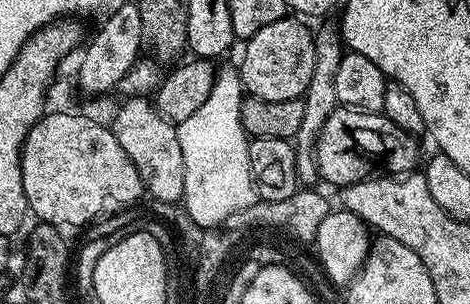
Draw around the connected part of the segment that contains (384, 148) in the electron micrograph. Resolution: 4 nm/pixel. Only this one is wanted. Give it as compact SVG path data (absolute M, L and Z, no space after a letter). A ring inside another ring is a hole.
M343 105L337 106L330 117L326 117L326 125L322 125L322 133L316 142L316 164L323 182L333 183L336 189L343 189L369 178L379 167L384 167L383 174L388 177L403 177L417 170L416 162L420 159L420 147L417 136L406 133L394 125L382 113L375 111L353 111Z

